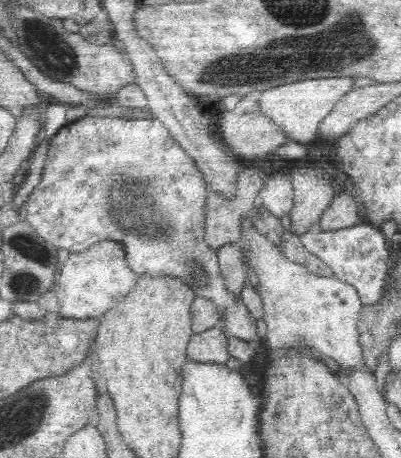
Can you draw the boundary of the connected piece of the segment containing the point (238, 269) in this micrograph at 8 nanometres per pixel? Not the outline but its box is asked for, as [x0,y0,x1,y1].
[216,243,248,296]

